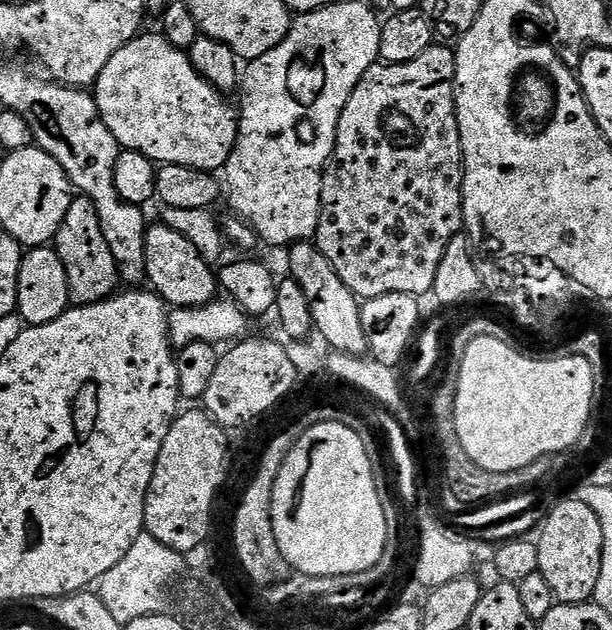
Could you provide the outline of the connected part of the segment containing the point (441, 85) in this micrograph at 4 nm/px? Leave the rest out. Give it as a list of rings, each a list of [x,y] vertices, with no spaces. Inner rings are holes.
[[[430,46],[424,56],[408,64],[368,68],[338,121],[334,151],[322,171],[320,224],[312,241],[360,300],[388,296],[388,292],[429,295],[444,248],[452,236],[463,233],[462,141],[454,107],[456,60],[455,51],[446,46]]]

